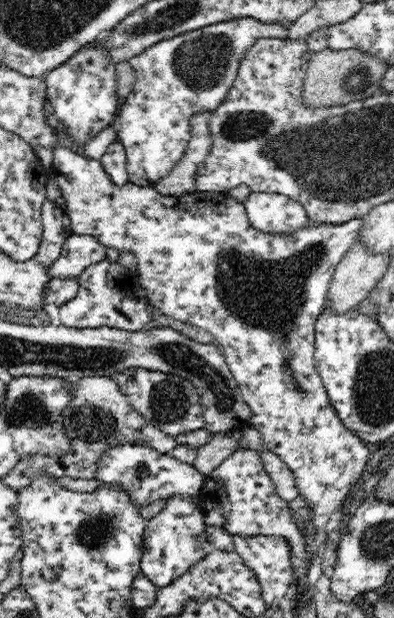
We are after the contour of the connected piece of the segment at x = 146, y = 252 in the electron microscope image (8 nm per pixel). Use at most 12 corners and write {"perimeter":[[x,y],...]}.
{"perimeter":[[53,150],[71,234],[132,252],[206,329],[310,508],[309,554],[373,448],[315,367],[363,218],[254,228],[242,201],[112,183]]}

